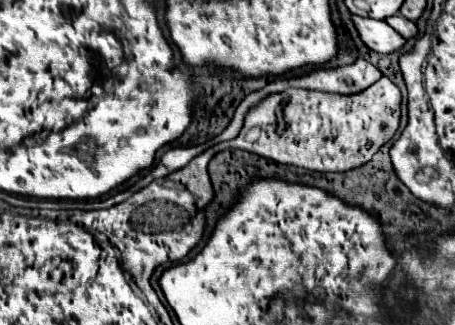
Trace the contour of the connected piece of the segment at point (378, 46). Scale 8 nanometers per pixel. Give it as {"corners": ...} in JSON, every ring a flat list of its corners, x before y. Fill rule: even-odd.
{"corners":[[352,16,352,22,358,30,360,40,374,52,388,54,388,52,394,52,406,44,406,40,400,34,396,34,394,30,390,30,390,26,384,20]]}

